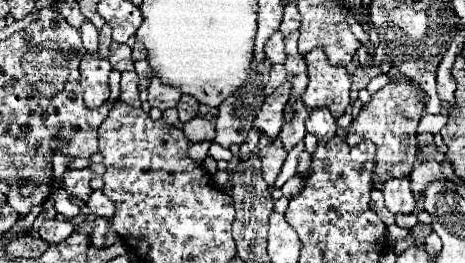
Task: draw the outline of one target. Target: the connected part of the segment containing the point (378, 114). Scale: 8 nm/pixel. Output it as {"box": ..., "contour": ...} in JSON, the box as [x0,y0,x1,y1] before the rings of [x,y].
{"box":[346,79,426,183],"contour":[[[392,79],[380,91],[372,95],[372,101],[362,107],[358,117],[350,123],[346,143],[358,145],[358,141],[372,141],[376,145],[376,163],[372,183],[384,183],[390,177],[408,177],[416,161],[416,127],[426,109],[424,91],[420,85],[408,79]]]}

